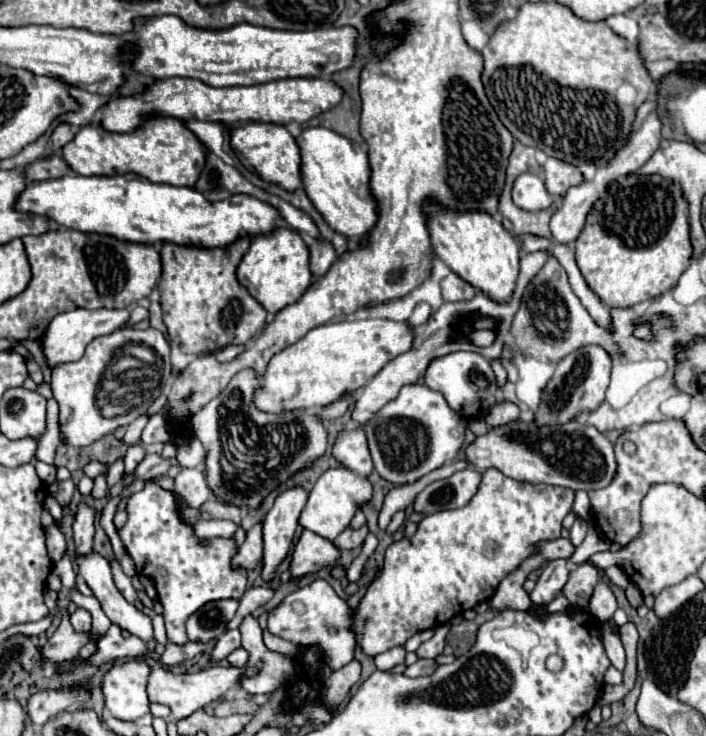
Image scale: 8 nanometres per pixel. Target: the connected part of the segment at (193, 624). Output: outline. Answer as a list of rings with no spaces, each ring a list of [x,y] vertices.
[[[220,599],[210,601],[192,613],[186,621],[186,633],[190,641],[210,641],[212,637],[222,635],[226,623],[234,617],[238,609],[238,599]]]

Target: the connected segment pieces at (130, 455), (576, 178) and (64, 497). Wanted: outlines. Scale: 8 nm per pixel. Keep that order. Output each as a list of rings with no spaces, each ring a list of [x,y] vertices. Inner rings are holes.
[[[138,445],[128,447],[126,455],[124,457],[125,471],[124,477],[131,474],[137,467],[138,463],[145,457],[144,449]]]
[[[552,157],[544,163],[544,173],[546,173],[546,189],[554,197],[564,197],[566,189],[580,185],[584,181],[578,167],[566,165],[564,161]]]
[[[72,479],[60,481],[60,485],[58,485],[58,495],[56,495],[58,503],[60,503],[60,505],[66,505],[66,503],[70,503],[74,489],[76,489],[76,487],[74,487],[74,481],[72,481]]]

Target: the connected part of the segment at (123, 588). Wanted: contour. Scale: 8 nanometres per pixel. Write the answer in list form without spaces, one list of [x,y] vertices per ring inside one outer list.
[[[112,561],[112,575],[114,575],[114,583],[116,583],[118,591],[124,595],[124,599],[126,599],[128,603],[136,603],[136,601],[138,601],[138,595],[136,595],[136,589],[134,589],[134,585],[132,585],[132,579],[122,573],[118,561]]]

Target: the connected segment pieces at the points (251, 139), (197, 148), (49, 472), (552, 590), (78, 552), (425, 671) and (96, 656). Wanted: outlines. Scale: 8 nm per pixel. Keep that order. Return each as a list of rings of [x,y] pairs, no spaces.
[[[248,121],[242,125],[230,127],[228,131],[230,131],[230,147],[236,153],[236,157],[242,159],[242,165],[246,169],[258,173],[262,179],[266,179],[270,183],[278,183],[280,187],[284,187],[288,191],[302,187],[300,149],[284,125],[264,123],[264,121]]]
[[[152,117],[134,133],[108,133],[100,125],[86,125],[62,149],[64,161],[78,175],[112,177],[136,173],[152,183],[188,185],[192,187],[206,165],[206,149],[200,139],[180,121],[172,117]]]
[[[36,464],[36,472],[44,483],[50,485],[56,479],[57,468],[54,465]]]
[[[554,559],[544,567],[542,575],[536,581],[534,591],[530,593],[534,605],[548,605],[556,597],[556,593],[562,591],[562,585],[566,583],[570,573],[566,563],[568,563],[566,559]]]
[[[80,505],[74,515],[74,557],[86,557],[92,551],[94,537],[94,511],[88,505]]]
[[[418,659],[414,665],[410,665],[404,675],[406,677],[422,677],[422,675],[430,675],[436,669],[436,663],[432,659]]]
[[[112,624],[110,629],[104,633],[104,637],[96,643],[96,653],[92,653],[88,659],[82,661],[114,661],[122,657],[138,657],[148,651],[146,643],[138,637],[128,637],[124,639],[122,630],[117,625]]]

